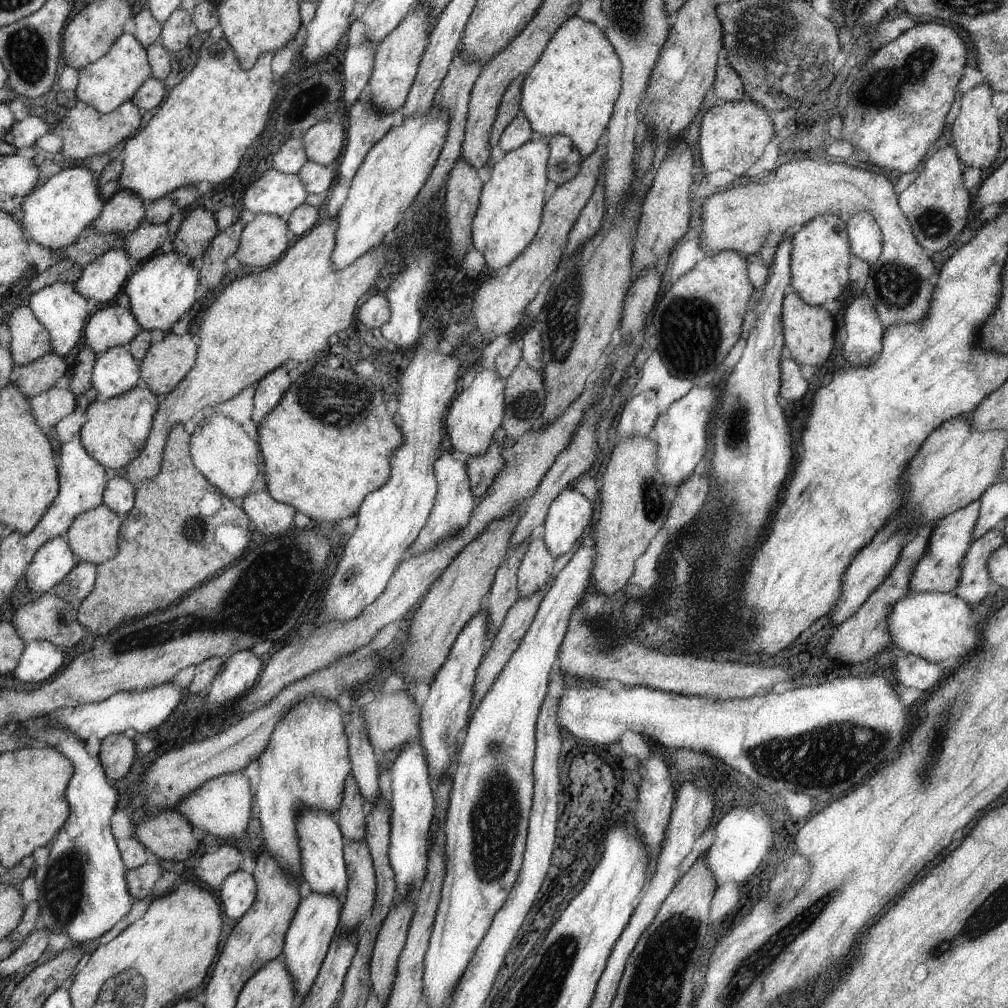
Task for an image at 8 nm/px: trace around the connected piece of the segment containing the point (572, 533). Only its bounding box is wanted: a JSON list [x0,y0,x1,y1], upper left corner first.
[543,488,592,557]

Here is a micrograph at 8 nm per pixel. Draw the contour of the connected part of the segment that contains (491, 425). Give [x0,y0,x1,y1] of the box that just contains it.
[447,370,506,457]

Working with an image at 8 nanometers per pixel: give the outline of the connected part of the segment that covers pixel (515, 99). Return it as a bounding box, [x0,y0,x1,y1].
[491,76,524,147]

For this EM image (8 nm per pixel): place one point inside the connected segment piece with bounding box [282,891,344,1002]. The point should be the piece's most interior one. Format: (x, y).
(316, 922)

